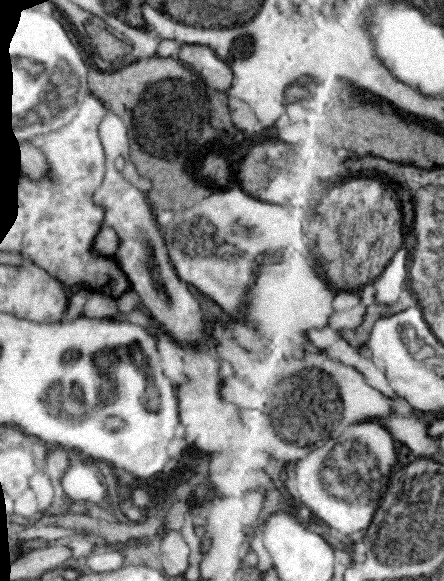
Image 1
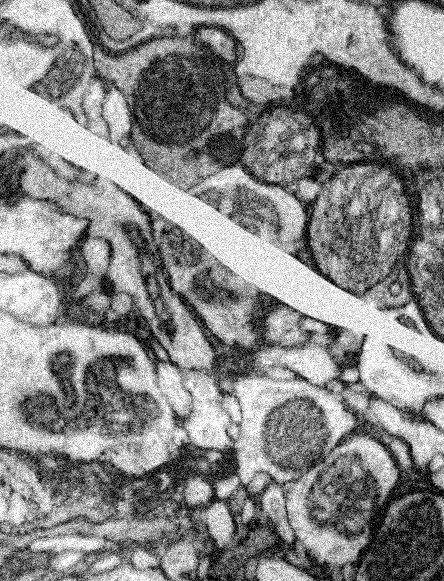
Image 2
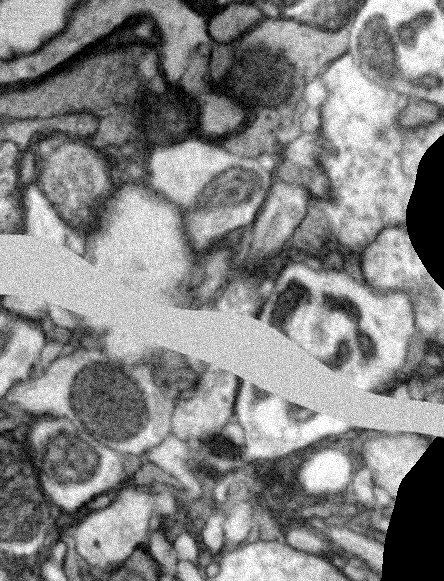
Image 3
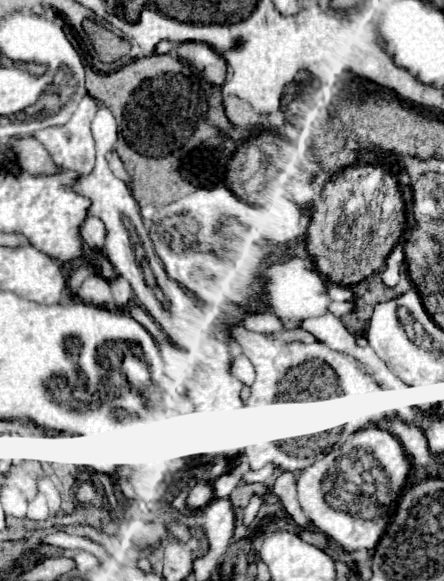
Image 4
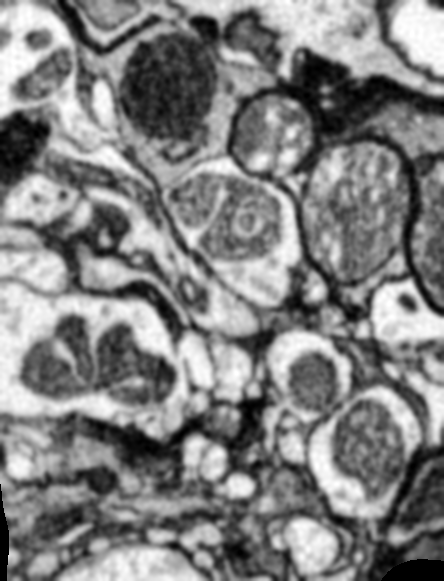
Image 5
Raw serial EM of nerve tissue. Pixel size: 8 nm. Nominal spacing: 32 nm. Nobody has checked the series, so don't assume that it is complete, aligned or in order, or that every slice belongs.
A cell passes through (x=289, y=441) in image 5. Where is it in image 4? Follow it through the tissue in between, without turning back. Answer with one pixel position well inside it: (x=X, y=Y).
(x=286, y=488)

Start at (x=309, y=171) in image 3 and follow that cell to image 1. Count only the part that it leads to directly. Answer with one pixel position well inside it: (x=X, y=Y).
(x=108, y=241)

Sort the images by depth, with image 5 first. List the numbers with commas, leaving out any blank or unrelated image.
5, 2, 4, 1, 3

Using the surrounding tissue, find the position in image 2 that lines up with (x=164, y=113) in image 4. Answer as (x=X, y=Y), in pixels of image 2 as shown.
(x=179, y=97)

